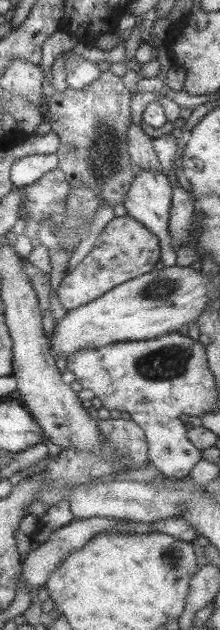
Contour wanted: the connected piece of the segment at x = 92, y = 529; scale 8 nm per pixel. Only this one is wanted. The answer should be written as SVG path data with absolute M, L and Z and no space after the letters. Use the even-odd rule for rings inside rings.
M91 517L89 519L73 518L68 524L57 528L49 539L41 544L39 548L29 552L23 562L23 579L30 585L29 589L40 588L44 585L50 573L58 566L58 563L72 551L83 547L95 534L101 532L123 532L128 534L155 533L153 523L141 523L140 521L124 521L109 517Z

